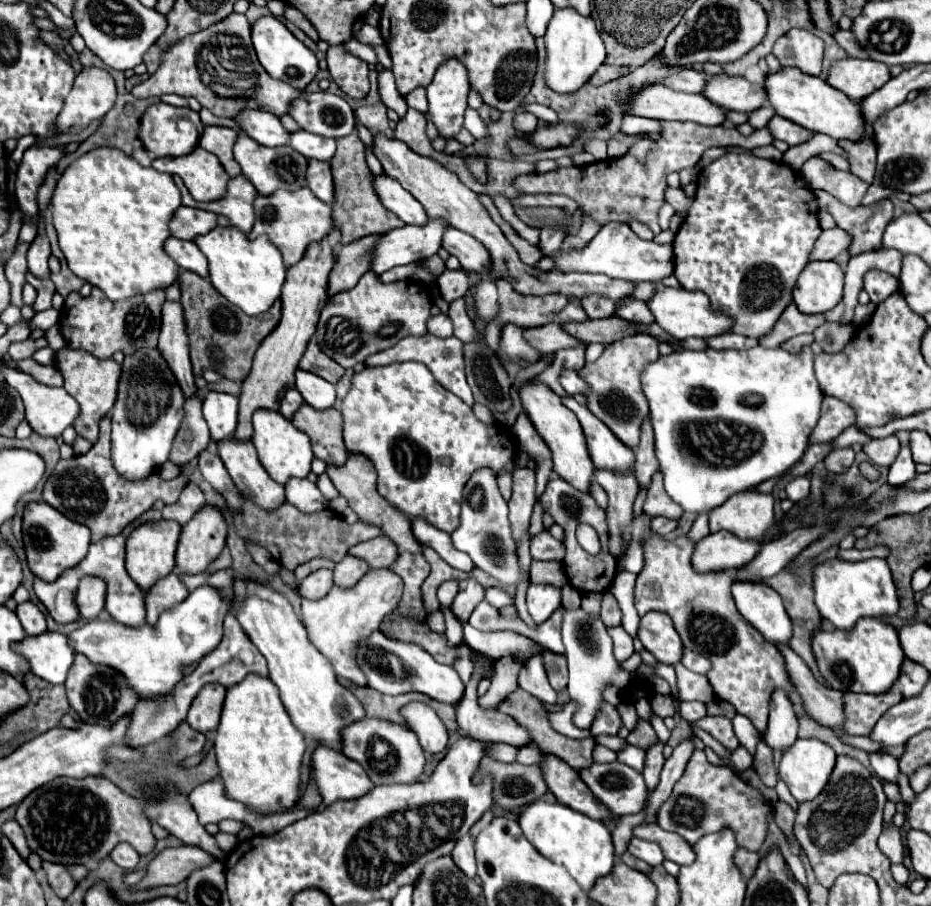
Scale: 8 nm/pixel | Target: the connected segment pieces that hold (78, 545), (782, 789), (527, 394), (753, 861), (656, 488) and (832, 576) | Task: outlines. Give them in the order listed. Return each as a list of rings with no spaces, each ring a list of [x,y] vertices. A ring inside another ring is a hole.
[[[39,501],[29,503],[23,513],[23,543],[27,551],[27,565],[33,575],[43,581],[55,581],[61,573],[65,573],[65,569],[73,569],[81,563],[89,549],[91,533],[85,525],[67,519],[45,501]]]
[[[781,780],[778,781],[775,790],[778,795],[778,799],[780,801],[784,801],[788,803],[793,810],[796,812],[799,809],[799,803],[795,800],[795,798],[791,795],[790,791],[787,791],[787,786]]]
[[[529,381],[521,387],[521,403],[523,403],[525,413],[533,421],[537,433],[543,437],[543,441],[549,445],[549,449],[553,453],[553,471],[561,479],[565,479],[569,485],[573,485],[577,491],[589,493],[595,465],[593,465],[593,459],[589,457],[589,449],[585,445],[585,433],[583,433],[581,425],[577,423],[577,417],[573,417],[573,411],[565,409],[565,405],[561,405],[561,397],[555,395],[547,385],[533,383],[533,381]]]
[[[739,849],[739,851],[737,851],[737,867],[741,869],[741,873],[743,873],[747,879],[755,873],[759,859],[761,859],[761,857],[759,857],[757,853],[753,853],[753,851],[745,851],[745,849]]]
[[[655,473],[653,479],[651,479],[651,485],[647,489],[647,501],[643,505],[643,511],[649,515],[649,517],[657,517],[657,515],[663,515],[663,517],[669,517],[669,519],[679,519],[683,515],[683,509],[681,505],[677,505],[663,489],[661,485],[661,473]]]
[[[879,557],[857,563],[841,559],[825,561],[813,571],[813,583],[815,603],[821,611],[821,617],[825,617],[831,625],[843,631],[853,629],[863,617],[893,617],[899,611],[899,597],[891,577],[891,569],[887,561]]]

